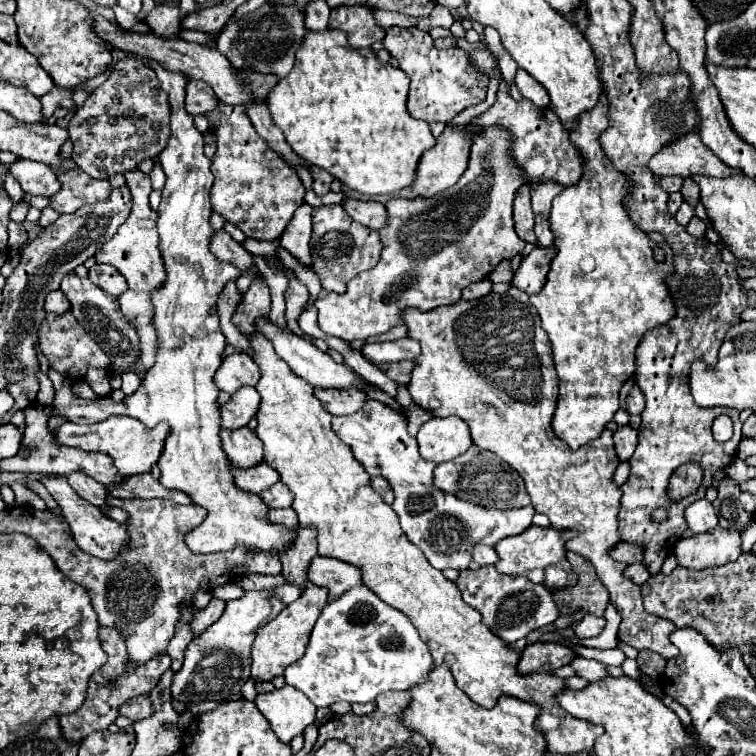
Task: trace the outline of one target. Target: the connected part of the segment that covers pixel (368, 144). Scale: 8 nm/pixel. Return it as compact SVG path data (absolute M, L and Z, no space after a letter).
M326 29L324 33L308 31L304 45L300 45L296 53L294 69L270 89L266 103L274 123L284 131L292 151L302 159L326 169L340 183L358 193L388 195L414 183L418 161L426 149L436 145L436 139L428 123L412 119L406 109L410 87L408 75L390 63L382 65L372 49L366 51L368 55L360 49L352 49L344 33L336 33L332 29Z

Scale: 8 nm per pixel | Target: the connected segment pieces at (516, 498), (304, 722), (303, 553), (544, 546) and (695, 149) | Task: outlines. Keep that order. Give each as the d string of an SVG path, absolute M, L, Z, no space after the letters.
M472 445L472 449L468 449L468 453L456 457L452 461L440 463L436 467L434 481L436 481L438 489L452 493L464 501L484 505L484 507L514 509L514 507L530 505L530 495L524 487L522 477L506 461L502 461L494 453L488 453L476 445Z
M290 685L270 693L260 693L254 703L284 743L290 743L296 735L304 733L304 729L316 719L316 705L312 705L304 693Z
M298 527L292 543L282 553L282 575L288 579L288 583L296 583L304 587L306 571L316 555L316 529L314 527Z
M532 525L528 529L528 533L520 533L520 537L506 537L504 541L500 541L500 545L496 545L496 551L500 555L500 561L496 563L496 569L500 569L500 573L506 575L526 575L532 583L544 583L544 573L550 565L558 565L562 567L570 579L574 579L576 575L572 575L572 567L566 559L566 541L572 537L570 531L558 531L558 529L544 529L538 525Z
M688 133L678 141L670 143L666 149L656 153L648 163L652 173L658 177L664 175L678 175L678 177L692 177L692 175L712 175L712 177L730 177L742 173L740 169L724 165L702 141L698 133Z

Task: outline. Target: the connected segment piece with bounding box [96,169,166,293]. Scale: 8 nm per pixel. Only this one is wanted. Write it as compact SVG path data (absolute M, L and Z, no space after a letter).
M136 169L132 173L126 173L126 185L128 185L128 189L132 193L132 199L134 199L132 213L130 213L128 221L118 229L116 237L112 237L110 243L102 245L96 251L96 261L114 265L124 275L124 279L128 283L128 289L150 293L150 291L160 289L164 285L164 281L166 281L164 263L162 263L160 249L158 249L158 229L156 229L158 215L148 205L148 195L152 191L150 177Z

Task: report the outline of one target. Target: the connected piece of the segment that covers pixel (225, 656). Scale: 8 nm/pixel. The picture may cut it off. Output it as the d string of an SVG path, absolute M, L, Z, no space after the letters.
M272 589L244 591L242 597L228 601L224 615L186 647L184 665L174 675L172 697L186 701L188 707L192 707L206 699L216 699L218 695L224 695L224 691L228 693L230 685L234 685L234 693L240 693L242 685L250 679L250 649L258 627L276 619L284 607L286 603L282 603Z

